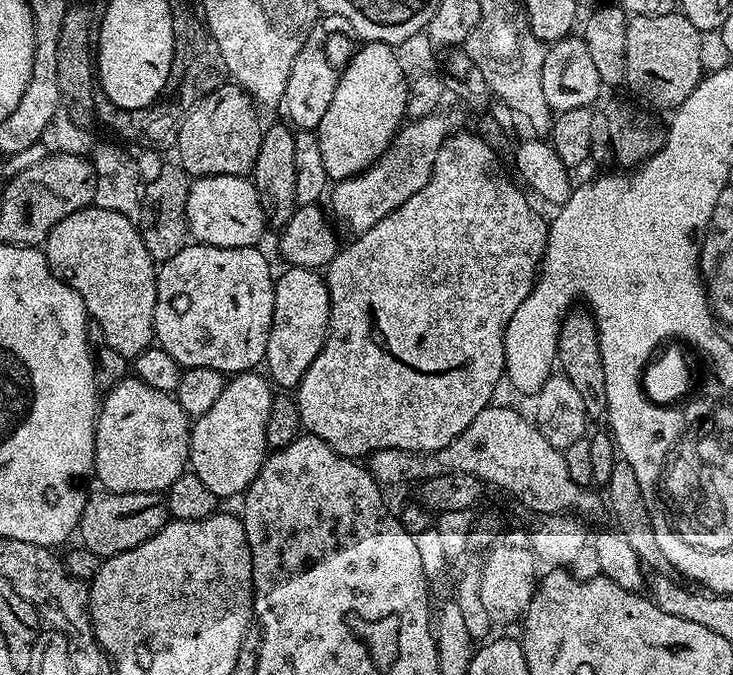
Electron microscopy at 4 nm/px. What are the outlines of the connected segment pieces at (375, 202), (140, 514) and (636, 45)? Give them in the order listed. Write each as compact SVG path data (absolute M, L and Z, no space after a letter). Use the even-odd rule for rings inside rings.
M433 114L405 123L388 143L386 151L365 172L331 185L326 204L331 219L341 229L349 228L352 234L370 230L370 226L382 222L382 218L398 210L406 198L414 198L414 194L430 182L434 158L442 146L446 135L444 127L448 124L447 118L440 115Z
M93 491L82 510L78 540L95 556L107 558L117 556L126 550L134 550L134 546L142 546L146 538L154 538L158 530L170 523L168 502L158 492L110 492Z
M673 10L661 16L632 16L628 21L628 29L626 30L626 74L624 78L627 87L632 87L645 100L645 105L651 106L650 104L653 104L656 108L669 108L669 110L679 108L682 102L686 102L686 98L690 98L690 94L699 86L702 79L700 67L703 66L704 60L700 57L700 40L702 40L702 34L696 29L694 22L687 20L679 11Z

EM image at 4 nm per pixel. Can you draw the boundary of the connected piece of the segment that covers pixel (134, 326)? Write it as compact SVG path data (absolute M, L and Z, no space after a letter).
M89 206L70 214L70 218L62 218L62 222L58 222L45 238L42 251L52 273L82 298L89 317L98 322L103 343L109 351L133 360L142 350L153 345L158 264L146 250L146 242L142 242L139 227L133 221L114 210Z

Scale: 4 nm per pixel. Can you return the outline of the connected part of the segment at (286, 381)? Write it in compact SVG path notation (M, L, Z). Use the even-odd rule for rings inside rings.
M291 266L283 270L285 272L281 276L279 273L274 280L274 314L264 358L271 383L277 389L292 390L322 350L328 333L330 298L325 277L319 271Z

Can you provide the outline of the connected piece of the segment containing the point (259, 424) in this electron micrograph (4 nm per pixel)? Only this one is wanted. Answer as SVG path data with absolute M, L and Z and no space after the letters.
M259 371L241 372L225 383L222 395L206 410L206 414L195 417L188 443L190 470L218 498L236 496L248 491L258 470L262 470L270 449L266 442L266 418L274 395L273 385L267 375Z

